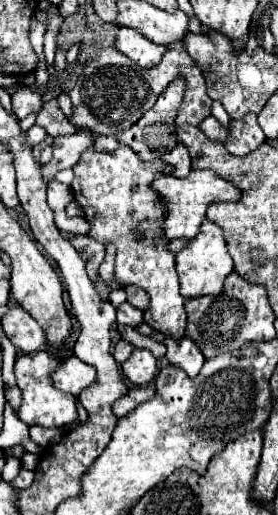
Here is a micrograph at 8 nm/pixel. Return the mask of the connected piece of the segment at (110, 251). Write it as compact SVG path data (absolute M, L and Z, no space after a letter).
M107 246L107 254L105 254L105 262L101 264L101 268L99 268L99 276L105 280L105 284L109 286L109 288L119 288L117 286L117 282L113 280L113 256L115 256L115 248L113 246Z

